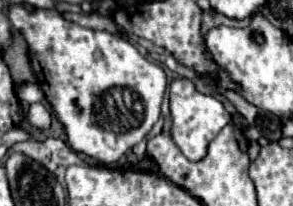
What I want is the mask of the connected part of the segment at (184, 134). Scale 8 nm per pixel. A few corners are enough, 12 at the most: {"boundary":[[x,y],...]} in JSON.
{"boundary":[[170,83],[172,139],[190,161],[230,121],[214,95]]}

